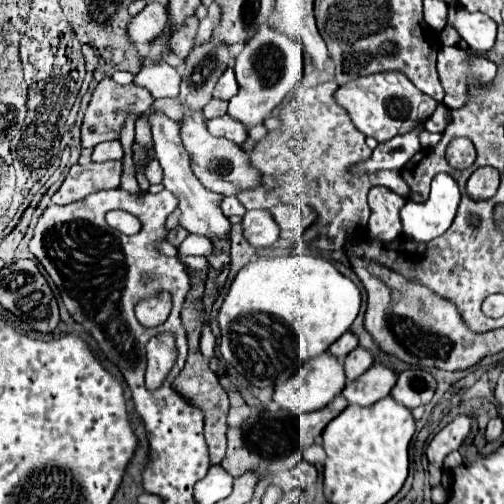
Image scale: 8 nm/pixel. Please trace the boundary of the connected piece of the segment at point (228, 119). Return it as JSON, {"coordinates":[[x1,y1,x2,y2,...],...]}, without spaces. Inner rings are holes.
{"coordinates":[[220,116,220,118,214,118,214,120,208,120,208,132,212,136,220,136,220,138,228,138,232,140,234,144,244,144,244,140,248,138,248,130,242,122,234,120,232,116]]}

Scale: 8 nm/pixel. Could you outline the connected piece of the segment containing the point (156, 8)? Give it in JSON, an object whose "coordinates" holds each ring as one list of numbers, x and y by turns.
{"coordinates":[[158,2,146,4,146,8,136,14,128,24,128,36,132,44,152,42,166,26,166,10]]}

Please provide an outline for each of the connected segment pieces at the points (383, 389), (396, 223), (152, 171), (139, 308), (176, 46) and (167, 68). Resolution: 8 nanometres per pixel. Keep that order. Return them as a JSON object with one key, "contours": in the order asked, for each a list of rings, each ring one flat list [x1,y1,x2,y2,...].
{"contours":[[[374,364,364,376,352,380,342,390,342,396,348,400,348,404,358,406,370,406,390,394,390,390,396,384,396,374,390,368,384,368,382,364]],[[374,186,368,193,368,204,372,210,368,232,384,242,396,240,402,234,398,212,406,200,383,186]],[[150,160,148,168,144,170,144,174,146,174,146,178,148,178,150,184,160,184,162,182,162,172,160,172,158,160]],[[160,292,136,304,136,318,146,328,160,326,166,322,170,308,172,308,172,296,168,292]],[[196,14,190,16,182,26,180,30,176,30,176,34,170,38,170,44,172,44,172,50,178,58,186,58,188,52,192,50,194,46,194,38,196,38,196,32,198,32,198,18]],[[166,62,144,64,134,76,134,84,140,84,152,92,154,98,174,98,180,94,180,74]]]}

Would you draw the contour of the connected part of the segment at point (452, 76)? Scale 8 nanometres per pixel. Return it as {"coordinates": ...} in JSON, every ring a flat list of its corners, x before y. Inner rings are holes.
{"coordinates":[[442,47,437,55,437,71,445,91,444,104,460,108,468,100,466,84,488,84,496,76,496,64,481,56,472,56,467,49]]}

